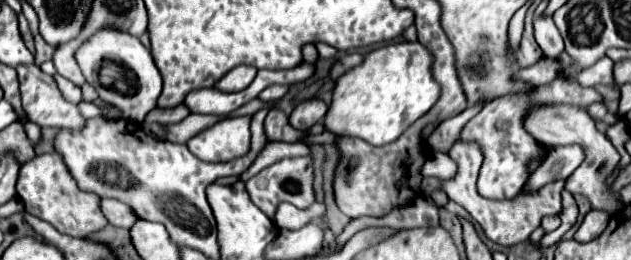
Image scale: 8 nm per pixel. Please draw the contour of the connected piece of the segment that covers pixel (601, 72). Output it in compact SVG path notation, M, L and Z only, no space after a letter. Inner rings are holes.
M603 57L603 59L599 59L595 65L591 65L591 67L587 67L587 69L583 69L579 75L577 75L577 81L581 83L581 85L599 85L599 83L603 83L603 85L611 85L611 79L609 79L609 67L613 67L615 63L609 59L609 57Z

